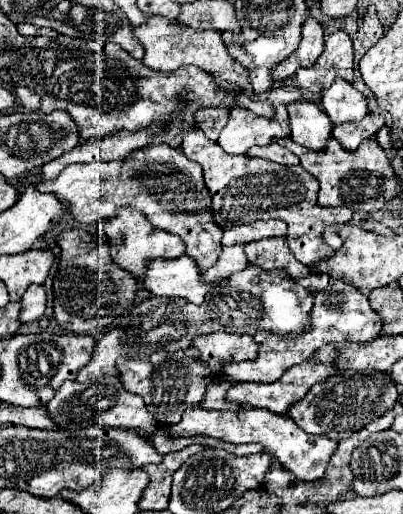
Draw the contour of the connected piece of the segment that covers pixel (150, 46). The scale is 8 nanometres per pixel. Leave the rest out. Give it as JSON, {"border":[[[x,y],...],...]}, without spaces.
{"border":[[[148,17],[144,25],[134,29],[136,39],[144,45],[144,65],[148,65],[154,71],[176,71],[178,67],[184,65],[196,65],[202,71],[230,83],[236,85],[238,89],[242,89],[244,93],[248,93],[250,97],[254,95],[252,85],[248,85],[248,69],[244,69],[238,61],[234,61],[228,51],[226,45],[222,43],[220,31],[200,31],[200,29],[188,29],[186,25],[176,25],[174,21],[164,21],[164,17]]]}

